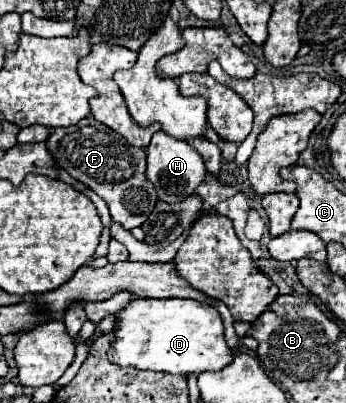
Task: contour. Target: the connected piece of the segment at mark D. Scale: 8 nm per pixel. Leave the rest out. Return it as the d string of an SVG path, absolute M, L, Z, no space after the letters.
M135 299L121 313L115 315L115 343L109 349L109 361L121 367L137 367L151 371L165 371L175 375L199 375L203 371L223 369L233 361L233 349L225 341L221 315L215 307L195 299Z

